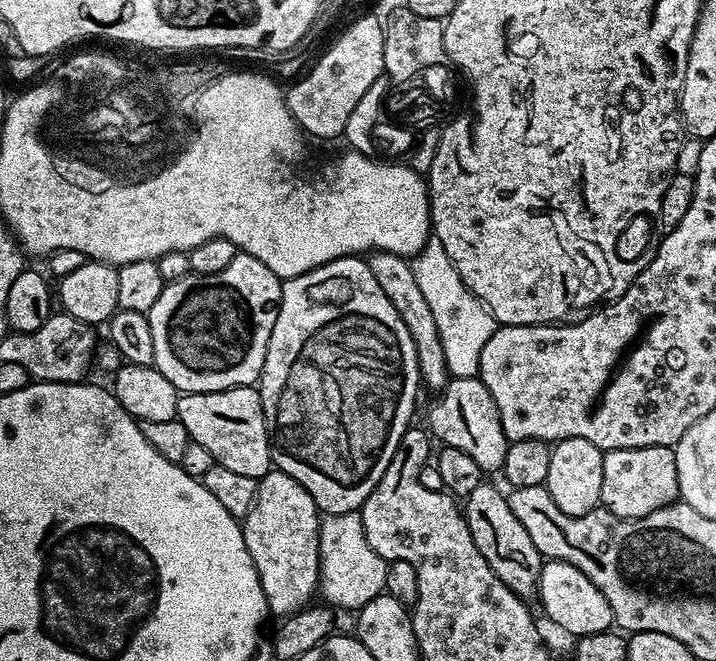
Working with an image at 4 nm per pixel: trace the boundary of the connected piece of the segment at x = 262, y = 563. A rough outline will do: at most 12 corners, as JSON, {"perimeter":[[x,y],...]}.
{"perimeter":[[269,470],[242,517],[269,613],[320,586],[314,498]]}

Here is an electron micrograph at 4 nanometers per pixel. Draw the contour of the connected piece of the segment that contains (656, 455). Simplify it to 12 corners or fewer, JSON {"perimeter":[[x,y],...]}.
{"perimeter":[[666,446],[604,452],[600,503],[642,518],[677,503]]}

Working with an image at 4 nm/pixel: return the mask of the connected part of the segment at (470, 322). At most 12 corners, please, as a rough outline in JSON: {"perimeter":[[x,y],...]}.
{"perimeter":[[429,235],[411,257],[449,377],[476,376],[498,327]]}

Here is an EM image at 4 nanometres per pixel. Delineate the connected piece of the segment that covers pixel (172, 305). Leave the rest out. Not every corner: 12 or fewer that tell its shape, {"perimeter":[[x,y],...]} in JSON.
{"perimeter":[[236,255],[146,313],[181,394],[255,385],[280,277]]}

